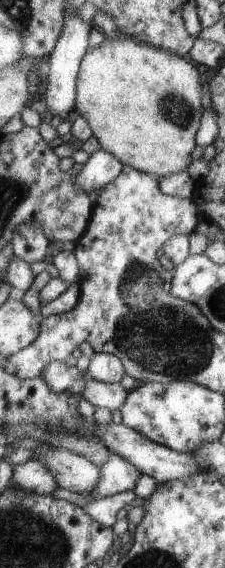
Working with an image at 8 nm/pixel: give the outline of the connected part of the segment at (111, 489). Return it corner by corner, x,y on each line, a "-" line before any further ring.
114,453
109,463
103,468
103,477
101,477
99,487
91,495
84,497
90,501
92,498
102,499
123,493
123,491
134,491
143,474
143,471
137,465
133,465
129,459
125,459
119,453

